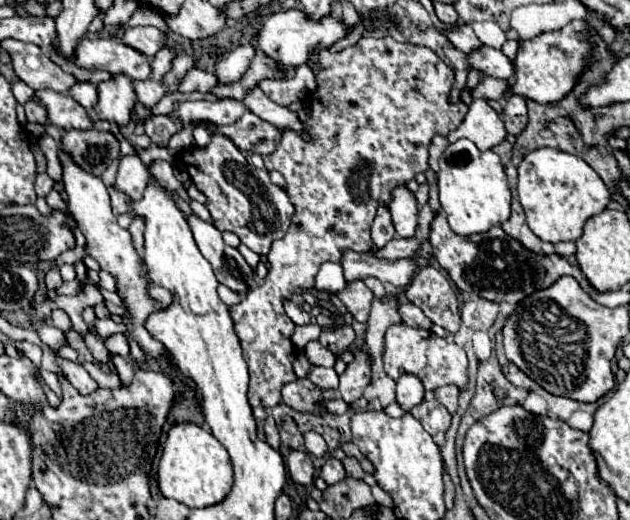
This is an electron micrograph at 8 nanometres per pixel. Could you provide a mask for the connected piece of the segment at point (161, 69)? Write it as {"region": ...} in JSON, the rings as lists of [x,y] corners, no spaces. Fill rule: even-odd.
{"region":[[[163,47],[163,49],[155,55],[155,59],[153,59],[153,63],[151,63],[151,77],[153,77],[155,81],[161,81],[163,75],[171,69],[173,57],[175,57],[175,51],[173,51],[173,49],[167,49],[167,47]]]}

